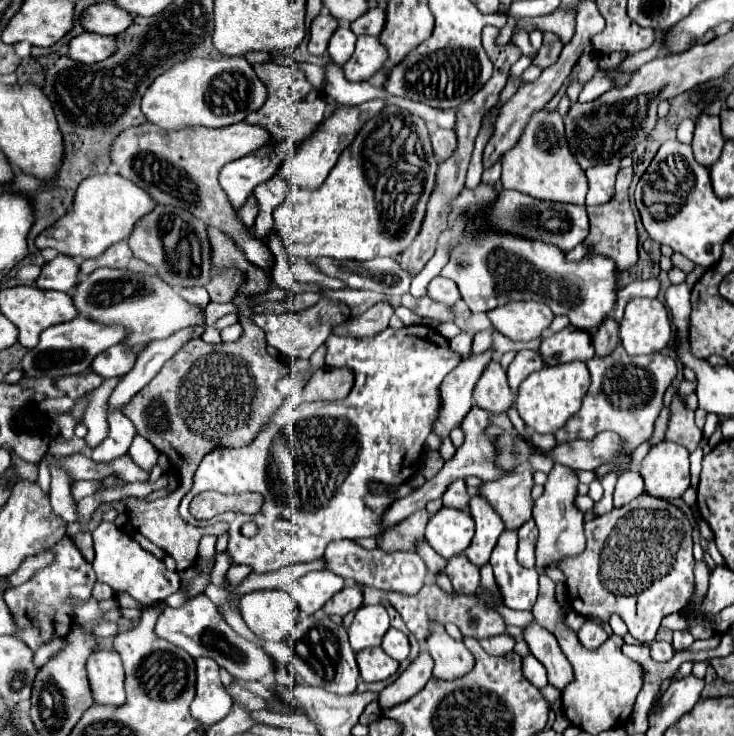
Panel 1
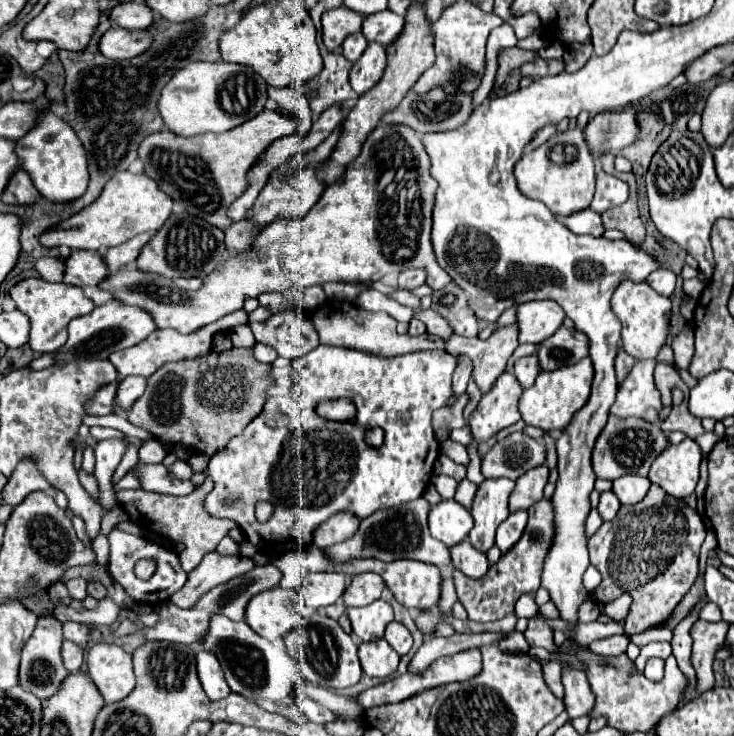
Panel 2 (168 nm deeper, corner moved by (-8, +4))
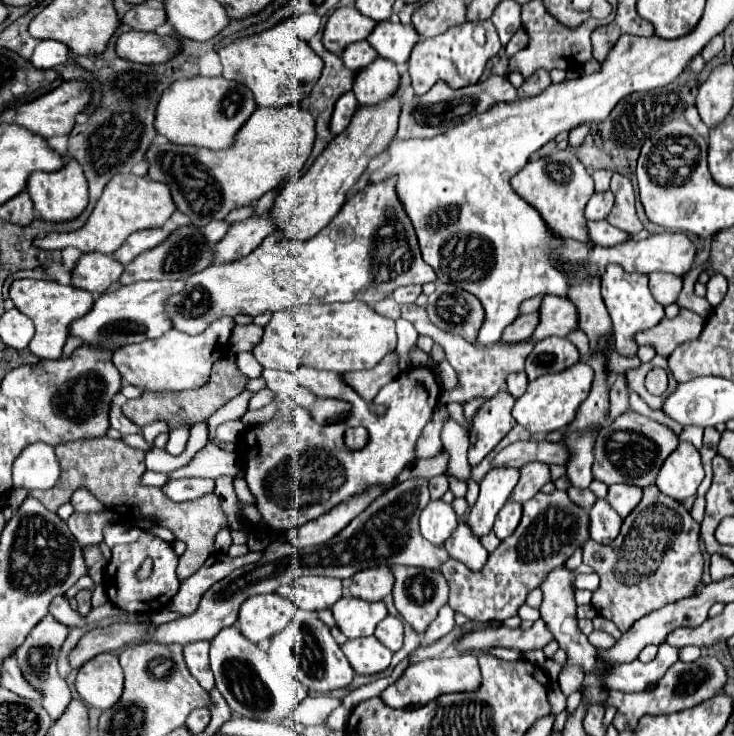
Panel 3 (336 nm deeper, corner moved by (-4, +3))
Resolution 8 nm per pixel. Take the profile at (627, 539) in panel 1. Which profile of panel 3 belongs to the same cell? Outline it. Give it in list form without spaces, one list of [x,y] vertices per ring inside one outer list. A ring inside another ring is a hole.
[[[648,485],[644,487],[642,501],[624,519],[620,533],[616,541],[612,541],[612,545],[596,545],[596,541],[592,539],[584,545],[584,563],[600,575],[600,587],[592,595],[594,609],[598,611],[598,615],[614,621],[618,629],[626,633],[640,617],[668,603],[694,595],[704,567],[704,559],[700,553],[700,525],[692,519],[682,503],[660,493],[656,485]]]

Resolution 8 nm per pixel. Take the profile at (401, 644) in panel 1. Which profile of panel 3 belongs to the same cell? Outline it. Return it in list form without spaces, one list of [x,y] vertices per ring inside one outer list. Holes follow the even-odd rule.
[[[388,615],[384,621],[380,621],[380,625],[376,627],[376,639],[380,643],[384,643],[392,653],[396,653],[402,647],[402,621]]]

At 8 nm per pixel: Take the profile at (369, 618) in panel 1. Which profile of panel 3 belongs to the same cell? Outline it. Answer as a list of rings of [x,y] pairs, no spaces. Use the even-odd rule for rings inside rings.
[[[342,597],[332,607],[336,625],[348,639],[368,637],[374,633],[376,625],[388,615],[386,605],[382,601],[368,603],[354,597]]]

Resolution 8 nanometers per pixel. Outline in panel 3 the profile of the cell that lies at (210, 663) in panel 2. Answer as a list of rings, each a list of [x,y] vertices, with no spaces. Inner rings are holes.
[[[208,641],[190,643],[190,645],[184,647],[184,661],[186,661],[190,673],[194,675],[194,679],[206,691],[212,691],[216,685],[214,685],[214,677],[212,677],[212,669],[210,669],[208,651],[210,651],[210,643]]]

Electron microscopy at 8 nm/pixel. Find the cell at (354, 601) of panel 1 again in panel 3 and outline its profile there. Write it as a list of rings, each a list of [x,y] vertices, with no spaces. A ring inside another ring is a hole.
[[[372,567],[356,573],[352,577],[350,595],[362,601],[380,601],[392,591],[394,577],[390,567]]]

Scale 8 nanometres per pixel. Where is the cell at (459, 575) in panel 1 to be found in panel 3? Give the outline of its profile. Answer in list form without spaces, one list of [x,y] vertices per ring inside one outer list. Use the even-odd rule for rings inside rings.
[[[460,523],[458,529],[448,539],[448,555],[460,563],[464,563],[468,569],[480,571],[488,559],[488,551],[482,547],[480,539],[472,535],[466,523]]]

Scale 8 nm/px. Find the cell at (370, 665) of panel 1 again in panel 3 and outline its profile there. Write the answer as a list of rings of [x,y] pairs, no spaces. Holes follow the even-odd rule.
[[[376,637],[346,641],[342,645],[342,651],[358,675],[382,673],[388,669],[392,659],[392,651],[386,649]]]

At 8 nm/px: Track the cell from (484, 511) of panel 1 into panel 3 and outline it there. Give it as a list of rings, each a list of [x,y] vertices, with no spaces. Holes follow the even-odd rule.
[[[498,467],[490,469],[480,483],[478,501],[470,507],[466,525],[476,537],[484,537],[492,531],[498,511],[506,505],[512,489],[518,483],[518,469]]]

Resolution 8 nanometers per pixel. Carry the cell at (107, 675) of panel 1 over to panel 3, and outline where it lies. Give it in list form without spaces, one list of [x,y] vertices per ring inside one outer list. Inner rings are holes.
[[[112,653],[96,655],[78,671],[76,691],[92,707],[110,709],[120,699],[122,689],[124,673],[118,657]]]

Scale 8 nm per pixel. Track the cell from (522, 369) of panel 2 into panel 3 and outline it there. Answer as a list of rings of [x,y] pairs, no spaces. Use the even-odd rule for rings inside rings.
[[[524,371],[508,375],[508,391],[510,391],[516,399],[518,399],[520,395],[524,395],[526,387],[528,387],[528,377],[526,377]]]

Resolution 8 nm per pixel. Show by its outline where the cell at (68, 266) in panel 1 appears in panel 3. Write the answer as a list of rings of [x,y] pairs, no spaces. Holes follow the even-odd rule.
[[[84,253],[72,271],[72,285],[90,293],[104,293],[114,281],[120,279],[122,271],[124,265],[118,263],[114,257]]]

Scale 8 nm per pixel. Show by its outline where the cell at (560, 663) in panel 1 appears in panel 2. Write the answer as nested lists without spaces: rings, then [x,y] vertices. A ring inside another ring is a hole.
[[[566,672],[562,684],[564,684],[564,690],[566,690],[564,704],[566,704],[566,710],[568,710],[568,716],[570,718],[590,716],[594,702],[596,702],[596,696],[590,690],[586,674],[584,672]]]

